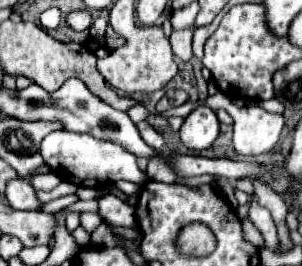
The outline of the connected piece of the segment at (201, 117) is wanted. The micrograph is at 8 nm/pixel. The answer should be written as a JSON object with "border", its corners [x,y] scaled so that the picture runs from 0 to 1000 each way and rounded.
{"border":[[[689,402],[642,410],[596,477],[596,523],[623,560],[689,560],[728,500],[722,440]]]}

